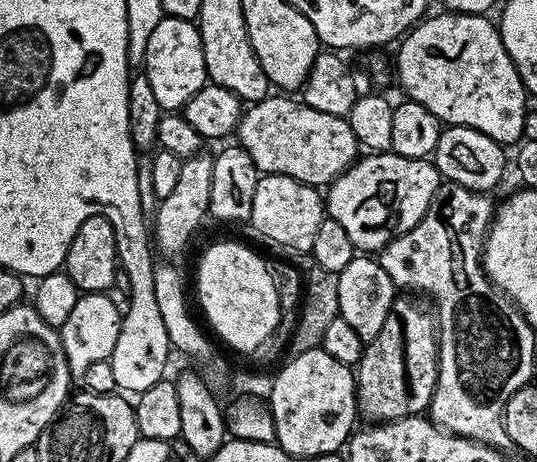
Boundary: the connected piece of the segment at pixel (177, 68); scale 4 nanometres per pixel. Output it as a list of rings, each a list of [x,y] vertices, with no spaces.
[[[168,17],[161,19],[147,41],[143,74],[161,108],[169,113],[184,108],[185,102],[195,97],[195,93],[199,93],[201,86],[207,82],[201,33],[196,22]]]

